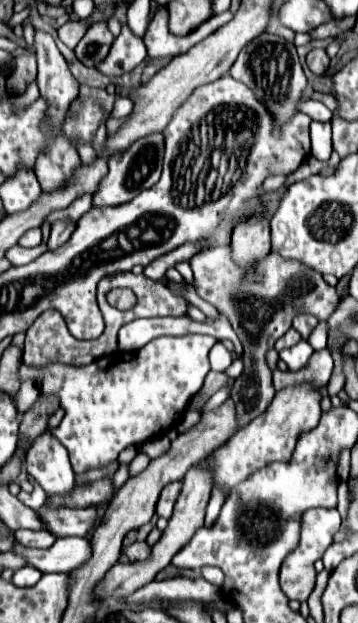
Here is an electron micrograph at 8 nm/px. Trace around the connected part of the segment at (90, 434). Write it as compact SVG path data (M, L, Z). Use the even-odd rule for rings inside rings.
M186 334L186 336L160 336L148 342L144 348L136 352L114 352L88 366L68 366L60 362L52 362L46 366L26 366L20 364L18 376L20 382L30 380L44 396L56 396L60 408L64 410L64 418L58 428L52 428L50 434L68 450L72 470L76 474L86 474L88 470L104 468L112 464L122 450L128 446L144 444L150 438L166 434L170 428L180 422L186 412L190 400L198 394L204 384L206 374L210 372L208 352L218 340L204 334Z

